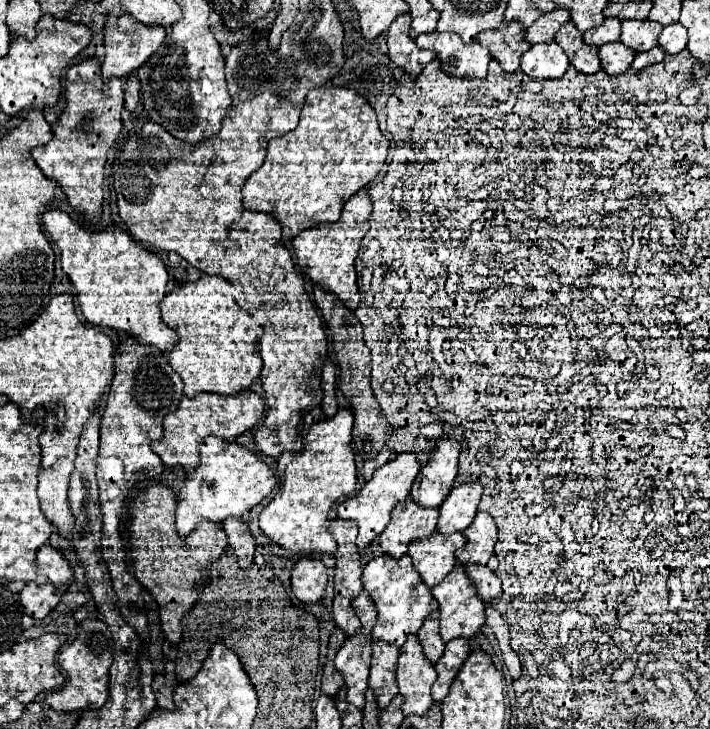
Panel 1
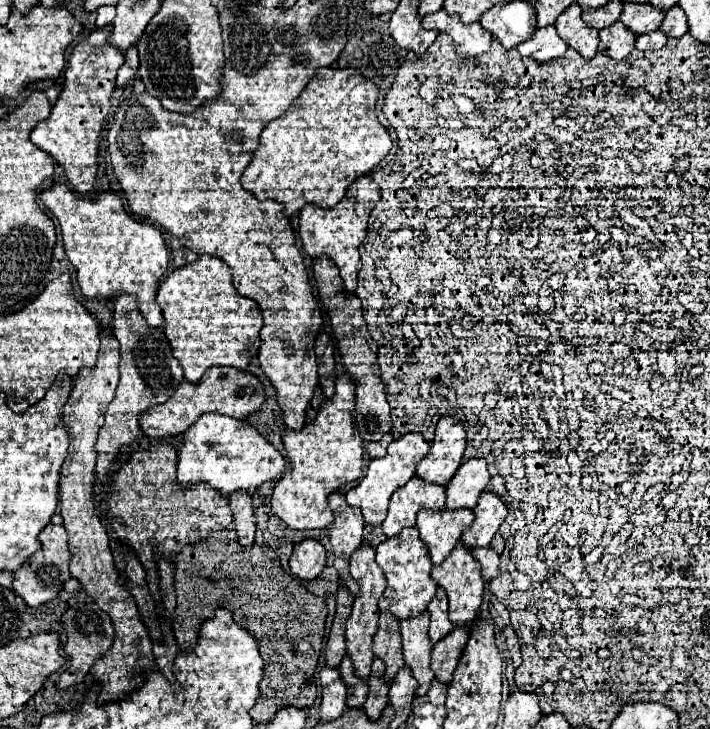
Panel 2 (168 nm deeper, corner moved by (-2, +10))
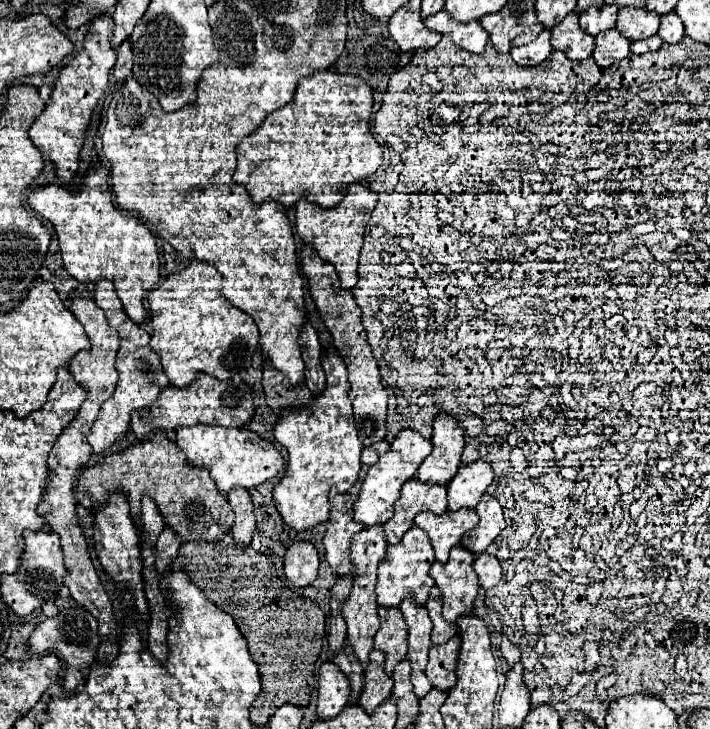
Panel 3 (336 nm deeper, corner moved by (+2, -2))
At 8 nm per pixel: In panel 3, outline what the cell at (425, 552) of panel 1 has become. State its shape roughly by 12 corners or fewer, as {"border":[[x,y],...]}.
{"border":[[472,508],[420,512],[414,522],[428,532],[436,560],[478,524]]}

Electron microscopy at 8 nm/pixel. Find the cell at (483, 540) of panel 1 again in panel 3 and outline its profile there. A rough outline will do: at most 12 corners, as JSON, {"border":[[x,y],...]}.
{"border":[[480,498],[480,524],[462,536],[462,546],[482,554],[504,530],[500,502]]}

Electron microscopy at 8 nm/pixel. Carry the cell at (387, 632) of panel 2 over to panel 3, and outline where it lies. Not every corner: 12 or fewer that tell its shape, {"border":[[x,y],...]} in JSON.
{"border":[[380,606],[374,648],[386,672],[406,656],[408,628],[398,606]]}

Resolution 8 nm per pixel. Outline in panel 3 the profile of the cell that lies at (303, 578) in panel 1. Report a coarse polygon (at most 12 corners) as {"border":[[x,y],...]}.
{"border":[[296,542],[284,554],[284,574],[294,586],[318,576],[318,552]]}

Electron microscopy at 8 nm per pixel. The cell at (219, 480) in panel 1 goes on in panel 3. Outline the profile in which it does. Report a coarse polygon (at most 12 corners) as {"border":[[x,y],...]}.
{"border":[[248,428],[176,430],[222,494],[274,478],[282,454]]}

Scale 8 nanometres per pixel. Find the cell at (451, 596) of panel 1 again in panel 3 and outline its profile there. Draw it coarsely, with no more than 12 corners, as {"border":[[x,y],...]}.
{"border":[[454,546],[446,564],[434,562],[442,616],[470,614],[478,594],[474,554]]}

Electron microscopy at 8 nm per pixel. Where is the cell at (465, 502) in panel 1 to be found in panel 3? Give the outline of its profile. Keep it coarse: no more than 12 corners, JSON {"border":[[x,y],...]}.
{"border":[[488,462],[462,464],[448,484],[448,510],[476,508],[494,480]]}

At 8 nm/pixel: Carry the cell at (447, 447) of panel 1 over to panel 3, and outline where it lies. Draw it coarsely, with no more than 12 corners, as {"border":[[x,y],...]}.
{"border":[[440,412],[416,478],[446,486],[460,468],[464,430]]}

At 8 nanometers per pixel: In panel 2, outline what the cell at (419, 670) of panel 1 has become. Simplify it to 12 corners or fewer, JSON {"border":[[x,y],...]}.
{"border":[[428,612],[400,622],[404,662],[424,696],[430,668]]}

